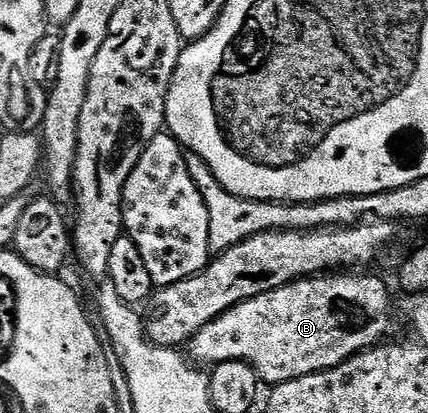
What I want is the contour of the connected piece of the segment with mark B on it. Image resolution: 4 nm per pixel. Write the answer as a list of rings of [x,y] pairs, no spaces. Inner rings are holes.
[[[320,273],[306,279],[296,279],[269,293],[261,293],[261,297],[238,303],[233,309],[221,313],[221,317],[209,321],[205,329],[192,337],[189,344],[190,358],[203,365],[229,361],[248,363],[264,384],[274,385],[327,371],[354,355],[360,355],[362,351],[368,351],[370,347],[378,347],[395,327],[395,315],[391,312],[391,295],[387,292],[386,281],[375,275],[339,274]]]

